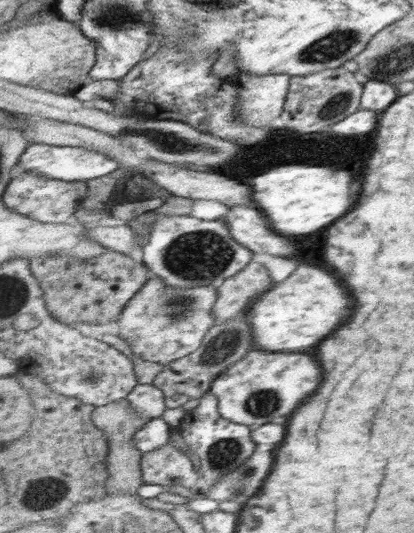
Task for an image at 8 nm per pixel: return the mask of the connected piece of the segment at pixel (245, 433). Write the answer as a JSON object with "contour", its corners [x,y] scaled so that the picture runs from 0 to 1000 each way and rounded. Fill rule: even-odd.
{"contour":[[[498,735],[478,762],[447,775],[428,803],[442,814],[442,826],[457,846],[481,859],[488,897],[483,921],[529,908],[539,893],[548,897],[563,882],[597,861],[606,861],[616,848],[618,826],[609,820],[611,803],[597,803],[594,795],[572,795],[534,780],[529,752],[512,735]]]}

